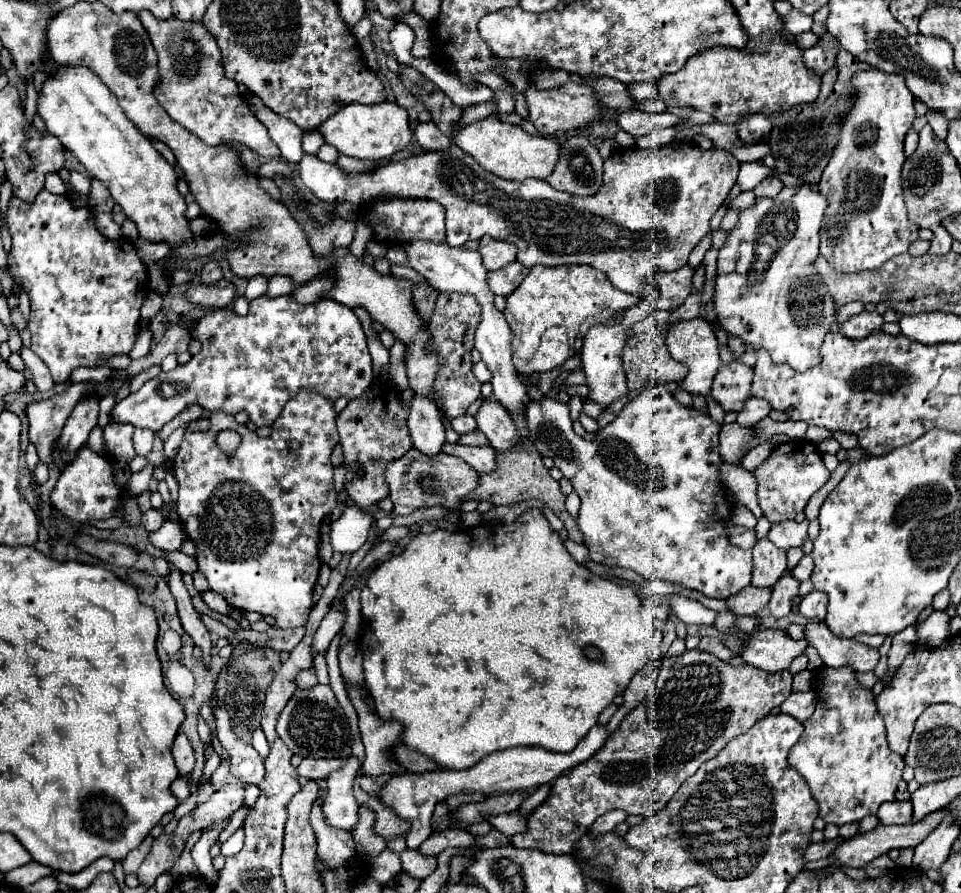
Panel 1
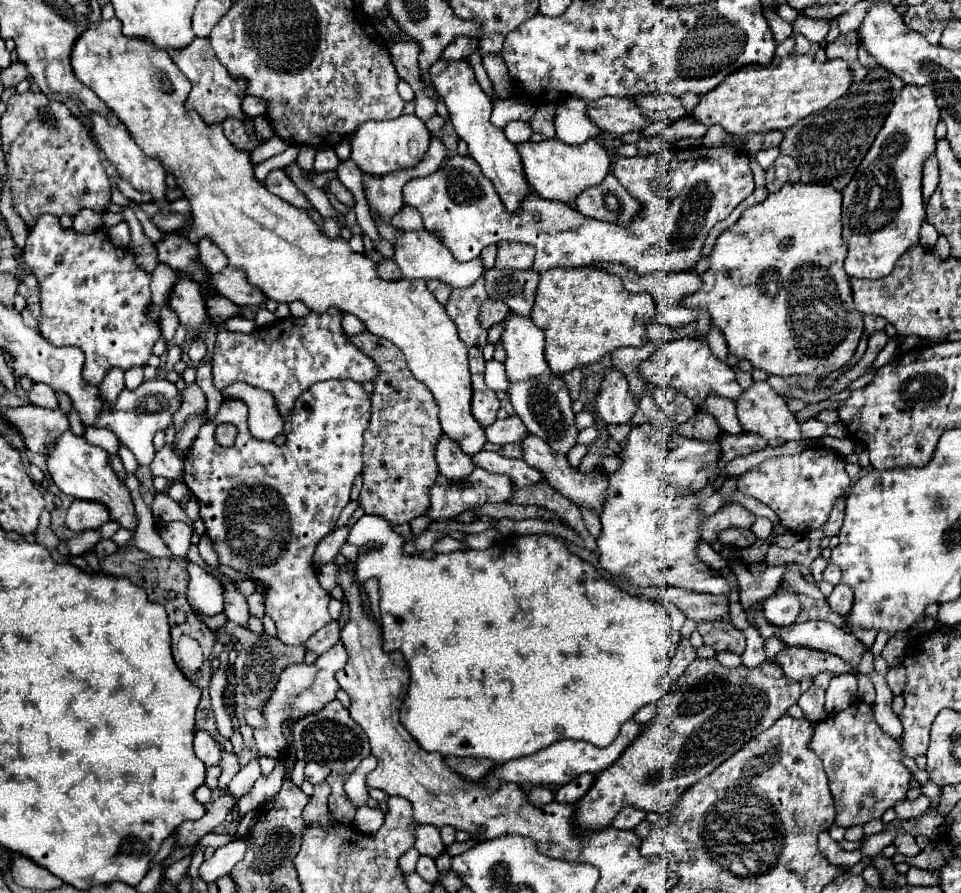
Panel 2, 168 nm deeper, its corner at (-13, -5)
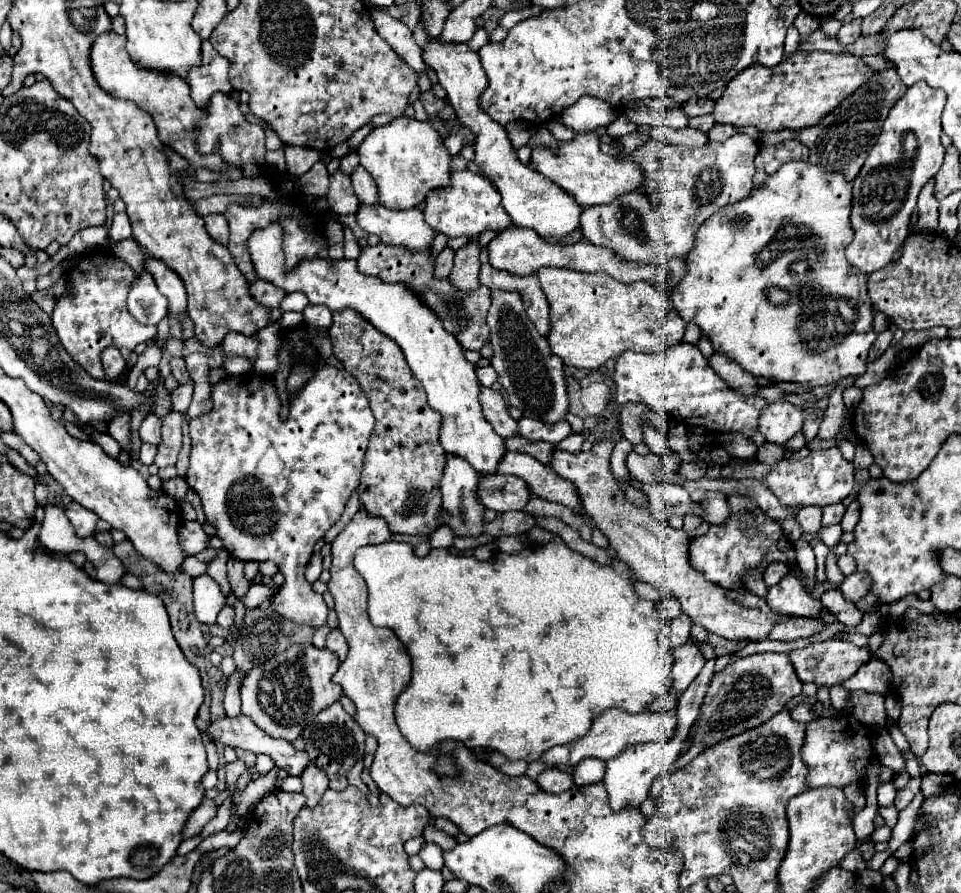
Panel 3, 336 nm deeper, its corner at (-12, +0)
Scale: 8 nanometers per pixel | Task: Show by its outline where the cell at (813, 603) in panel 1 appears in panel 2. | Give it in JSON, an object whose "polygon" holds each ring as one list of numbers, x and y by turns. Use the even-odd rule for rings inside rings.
{"polygon":[[842,583,834,587,832,595,828,597,828,605,834,613,840,613,840,615,846,615,850,609,852,609,852,589,850,587,844,587]]}

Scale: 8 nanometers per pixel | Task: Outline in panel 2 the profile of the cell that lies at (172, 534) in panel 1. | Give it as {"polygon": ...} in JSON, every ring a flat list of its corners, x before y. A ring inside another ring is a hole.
{"polygon":[[188,563,188,573,190,573,188,603,192,613,198,619,222,613,224,599,220,581,214,575,206,573,202,567,198,567,196,563]]}

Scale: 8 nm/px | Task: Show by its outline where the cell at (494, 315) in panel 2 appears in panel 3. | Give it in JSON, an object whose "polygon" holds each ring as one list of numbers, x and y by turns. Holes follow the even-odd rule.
{"polygon":[[379,244,373,248,361,248,361,254,357,258,357,270,369,276,379,276,383,282,403,282,407,284,415,294,421,296,421,300,425,304,429,304,437,316,443,320,443,326,455,334,455,338,459,340,459,344,467,350,481,350,481,346,489,340,489,326,485,322,489,304,491,304,491,290,487,290,485,286,479,286,479,290,475,294,471,294,471,298,455,298,455,290,451,286,449,280,437,280,433,278,431,270,433,270,433,260,429,254,411,254,409,250,399,250,397,246,387,246,387,244]]}

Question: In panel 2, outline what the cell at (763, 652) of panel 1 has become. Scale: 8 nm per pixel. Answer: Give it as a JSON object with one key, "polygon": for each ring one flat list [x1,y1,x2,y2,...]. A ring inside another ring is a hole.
{"polygon":[[784,647,782,653,772,661,780,663,784,669,784,675,794,681,816,677,822,671,828,671,834,677,842,673,852,673,852,667,848,667,844,659,836,655,828,655,824,651,804,649,804,647]]}

